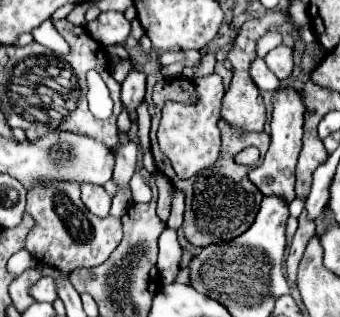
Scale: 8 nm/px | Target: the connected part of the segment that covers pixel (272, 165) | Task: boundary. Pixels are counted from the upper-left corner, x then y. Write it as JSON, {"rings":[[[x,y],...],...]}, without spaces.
{"rings":[[[282,90],[274,94],[274,100],[272,100],[272,120],[270,120],[270,148],[262,160],[260,166],[252,168],[250,170],[250,180],[252,184],[264,194],[264,196],[278,196],[282,200],[286,200],[286,204],[290,204],[296,194],[294,194],[294,170],[296,170],[296,160],[298,160],[298,154],[302,150],[302,136],[304,136],[304,130],[302,130],[302,114],[304,114],[304,104],[298,96],[296,90]]]}

